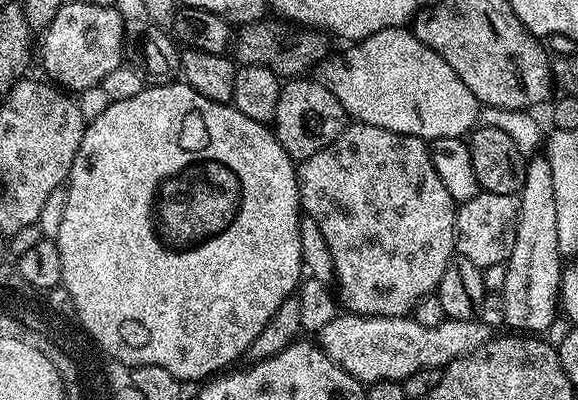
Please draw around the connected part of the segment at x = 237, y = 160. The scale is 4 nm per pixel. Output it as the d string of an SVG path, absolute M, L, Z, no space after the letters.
M174 83L171 85L155 85L150 84L148 87L139 91L139 95L131 95L131 99L119 99L118 101L109 101L106 109L98 115L97 118L90 120L85 126L85 134L79 143L79 151L73 160L73 166L67 178L67 188L65 193L65 210L61 213L61 222L57 225L57 235L55 234L55 242L59 251L59 263L61 264L61 282L62 286L73 289L73 298L78 308L81 309L81 315L85 326L88 330L96 334L101 344L102 354L114 357L117 361L122 361L128 367L136 367L138 365L154 365L155 367L167 367L167 371L171 371L171 375L175 375L182 383L189 381L204 382L206 379L212 378L214 375L220 374L222 371L228 370L242 356L248 354L249 348L255 342L256 336L263 331L268 321L275 311L279 310L283 301L296 294L303 280L303 266L301 264L301 248L299 247L299 223L303 216L301 207L301 196L299 195L299 183L297 182L297 165L292 157L287 155L287 151L283 151L283 147L279 143L276 132L269 125L259 123L255 119L247 119L247 115L243 115L243 111L239 111L233 104L224 101L212 101L207 99L207 95L199 95L199 91L195 91L184 83Z

